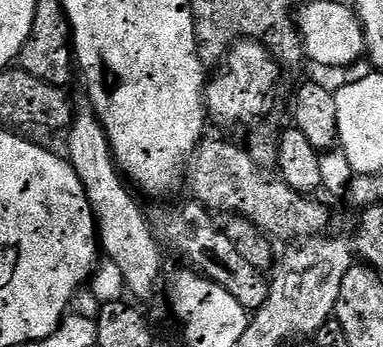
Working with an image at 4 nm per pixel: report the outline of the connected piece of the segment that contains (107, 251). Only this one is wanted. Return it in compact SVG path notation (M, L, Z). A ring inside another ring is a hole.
M75 109L74 118L65 131L65 157L76 172L86 193L86 199L90 201L90 207L94 210L101 253L109 261L115 262L120 272L124 272L126 289L131 295L150 298L162 278L162 250L158 247L159 239L156 237L155 229L153 232L150 228L150 222L146 219L141 204L130 195L131 187L127 179L114 163L114 153L100 120L94 115L93 109L85 109Z

